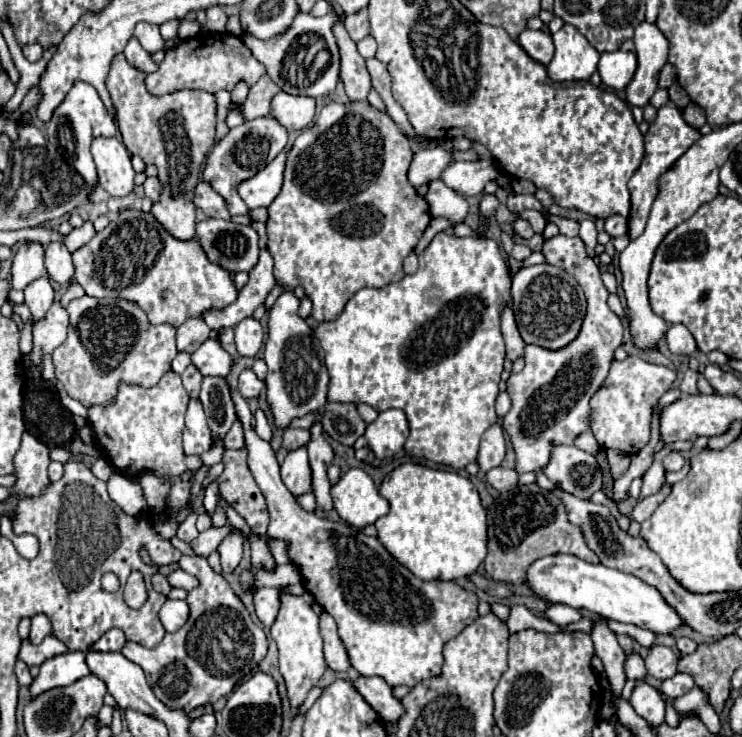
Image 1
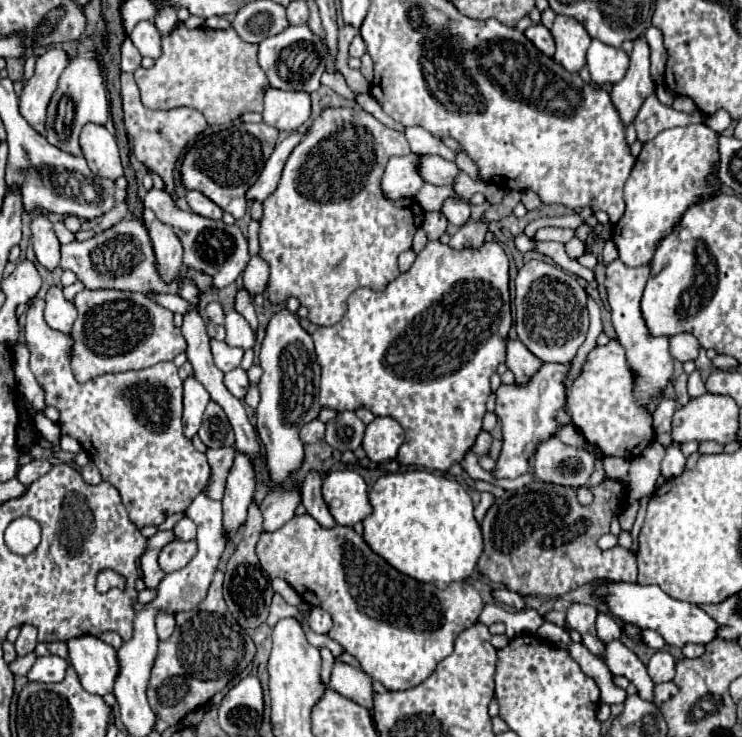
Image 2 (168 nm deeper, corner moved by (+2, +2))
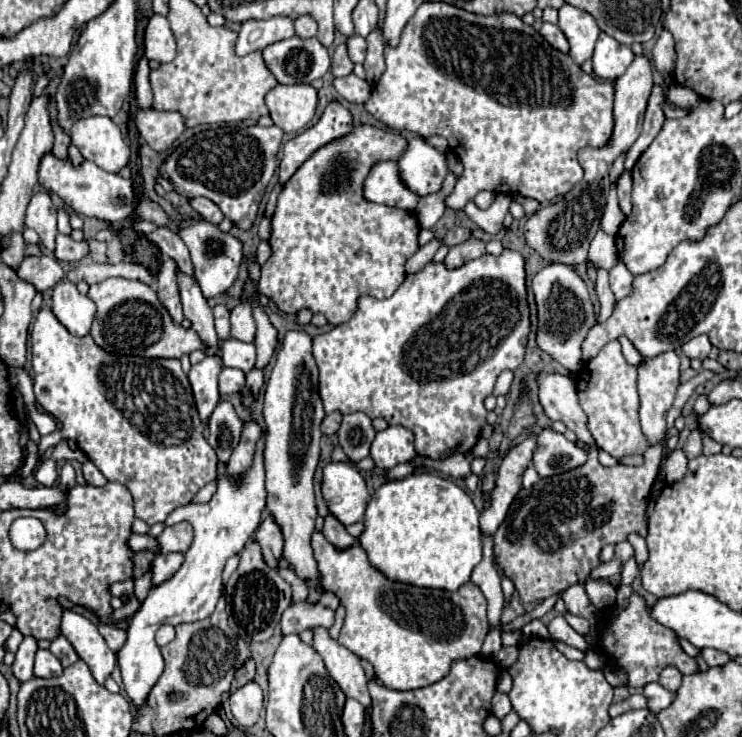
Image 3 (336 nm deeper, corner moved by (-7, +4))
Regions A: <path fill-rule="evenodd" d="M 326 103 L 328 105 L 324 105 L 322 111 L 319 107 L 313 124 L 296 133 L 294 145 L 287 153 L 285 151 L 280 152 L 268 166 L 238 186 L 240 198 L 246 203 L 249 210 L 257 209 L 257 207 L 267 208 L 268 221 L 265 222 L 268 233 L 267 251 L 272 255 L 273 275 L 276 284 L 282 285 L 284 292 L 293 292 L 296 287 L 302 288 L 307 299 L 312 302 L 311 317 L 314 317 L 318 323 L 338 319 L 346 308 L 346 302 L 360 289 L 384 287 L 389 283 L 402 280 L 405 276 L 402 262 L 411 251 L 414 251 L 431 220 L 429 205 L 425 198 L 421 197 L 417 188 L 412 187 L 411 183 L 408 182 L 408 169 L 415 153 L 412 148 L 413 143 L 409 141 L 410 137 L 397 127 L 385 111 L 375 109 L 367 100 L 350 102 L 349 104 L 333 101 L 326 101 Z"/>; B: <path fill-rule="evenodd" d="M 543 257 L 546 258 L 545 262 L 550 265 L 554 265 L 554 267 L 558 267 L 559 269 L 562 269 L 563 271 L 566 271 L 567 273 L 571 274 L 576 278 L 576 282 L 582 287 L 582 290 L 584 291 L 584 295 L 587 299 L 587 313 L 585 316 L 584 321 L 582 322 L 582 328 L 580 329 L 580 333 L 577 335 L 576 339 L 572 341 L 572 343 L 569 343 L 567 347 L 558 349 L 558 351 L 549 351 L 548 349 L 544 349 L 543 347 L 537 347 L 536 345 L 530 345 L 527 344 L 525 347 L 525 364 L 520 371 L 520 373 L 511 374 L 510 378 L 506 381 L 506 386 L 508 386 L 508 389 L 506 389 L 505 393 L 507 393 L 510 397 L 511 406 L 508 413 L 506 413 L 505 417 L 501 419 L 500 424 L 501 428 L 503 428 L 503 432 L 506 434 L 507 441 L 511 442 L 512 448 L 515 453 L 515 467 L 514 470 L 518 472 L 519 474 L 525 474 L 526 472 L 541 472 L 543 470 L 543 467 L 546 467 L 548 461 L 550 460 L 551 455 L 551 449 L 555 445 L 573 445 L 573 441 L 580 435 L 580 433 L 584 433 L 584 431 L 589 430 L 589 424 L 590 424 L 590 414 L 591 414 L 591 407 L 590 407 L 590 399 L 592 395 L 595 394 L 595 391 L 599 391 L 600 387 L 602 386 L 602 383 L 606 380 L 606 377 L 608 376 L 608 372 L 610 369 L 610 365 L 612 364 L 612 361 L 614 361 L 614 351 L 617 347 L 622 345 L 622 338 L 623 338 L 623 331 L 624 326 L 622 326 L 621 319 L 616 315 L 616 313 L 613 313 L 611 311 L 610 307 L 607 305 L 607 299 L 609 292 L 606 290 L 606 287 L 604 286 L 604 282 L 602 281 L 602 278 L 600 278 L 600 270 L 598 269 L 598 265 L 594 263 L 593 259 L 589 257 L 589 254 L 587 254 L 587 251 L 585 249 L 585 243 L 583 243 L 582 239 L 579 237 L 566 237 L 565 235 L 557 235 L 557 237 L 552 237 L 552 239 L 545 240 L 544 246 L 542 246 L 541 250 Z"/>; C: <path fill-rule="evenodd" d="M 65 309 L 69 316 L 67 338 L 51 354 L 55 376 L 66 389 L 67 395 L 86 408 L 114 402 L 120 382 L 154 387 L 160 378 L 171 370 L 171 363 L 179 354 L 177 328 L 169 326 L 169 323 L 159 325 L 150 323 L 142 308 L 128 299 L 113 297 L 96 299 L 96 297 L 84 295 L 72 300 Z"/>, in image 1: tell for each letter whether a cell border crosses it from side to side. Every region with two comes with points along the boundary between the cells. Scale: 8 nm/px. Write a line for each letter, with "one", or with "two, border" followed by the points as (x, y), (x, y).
A: two, border (287, 153), (282, 173), (282, 184), (277, 195), (267, 208)
B: one
C: one

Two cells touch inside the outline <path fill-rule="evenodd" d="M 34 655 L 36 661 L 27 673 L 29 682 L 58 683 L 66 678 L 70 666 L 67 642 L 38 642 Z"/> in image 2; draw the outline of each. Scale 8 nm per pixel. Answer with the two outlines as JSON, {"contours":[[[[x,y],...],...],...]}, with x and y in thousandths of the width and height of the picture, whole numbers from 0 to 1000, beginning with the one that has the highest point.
{"contours":[[[[51,871],[46,881],[46,889],[49,889],[49,893],[63,889],[78,889],[78,891],[90,894],[93,890],[90,871]]],[[[78,889],[50,891],[43,908],[36,913],[39,925],[78,927],[89,920],[94,900]]]]}

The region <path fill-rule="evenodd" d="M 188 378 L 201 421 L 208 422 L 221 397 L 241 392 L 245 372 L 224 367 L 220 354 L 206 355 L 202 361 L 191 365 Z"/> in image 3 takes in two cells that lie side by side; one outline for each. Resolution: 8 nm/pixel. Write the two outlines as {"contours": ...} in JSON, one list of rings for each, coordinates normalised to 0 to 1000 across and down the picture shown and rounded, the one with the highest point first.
{"contours":[[[[296,480],[278,482],[272,490],[257,495],[253,513],[271,571],[280,573],[287,556],[296,547],[294,509],[302,499]]],[[[302,498],[294,509],[294,526],[298,539],[325,532],[330,521],[330,505],[319,499]]]]}

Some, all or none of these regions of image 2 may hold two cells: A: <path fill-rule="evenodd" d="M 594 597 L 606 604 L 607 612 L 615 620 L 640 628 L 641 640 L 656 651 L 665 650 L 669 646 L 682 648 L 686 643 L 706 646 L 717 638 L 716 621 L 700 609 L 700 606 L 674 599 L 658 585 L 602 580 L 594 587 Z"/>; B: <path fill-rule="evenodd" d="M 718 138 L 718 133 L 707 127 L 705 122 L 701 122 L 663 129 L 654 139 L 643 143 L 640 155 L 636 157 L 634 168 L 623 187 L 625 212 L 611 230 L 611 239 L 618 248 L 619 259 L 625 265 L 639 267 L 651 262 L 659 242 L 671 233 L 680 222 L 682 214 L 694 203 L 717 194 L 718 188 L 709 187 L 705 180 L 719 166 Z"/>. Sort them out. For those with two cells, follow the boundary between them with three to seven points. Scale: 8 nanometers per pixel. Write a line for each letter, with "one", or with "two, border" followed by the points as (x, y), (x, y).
A: two, border (641, 630), (644, 628), (655, 630), (668, 646)
B: one

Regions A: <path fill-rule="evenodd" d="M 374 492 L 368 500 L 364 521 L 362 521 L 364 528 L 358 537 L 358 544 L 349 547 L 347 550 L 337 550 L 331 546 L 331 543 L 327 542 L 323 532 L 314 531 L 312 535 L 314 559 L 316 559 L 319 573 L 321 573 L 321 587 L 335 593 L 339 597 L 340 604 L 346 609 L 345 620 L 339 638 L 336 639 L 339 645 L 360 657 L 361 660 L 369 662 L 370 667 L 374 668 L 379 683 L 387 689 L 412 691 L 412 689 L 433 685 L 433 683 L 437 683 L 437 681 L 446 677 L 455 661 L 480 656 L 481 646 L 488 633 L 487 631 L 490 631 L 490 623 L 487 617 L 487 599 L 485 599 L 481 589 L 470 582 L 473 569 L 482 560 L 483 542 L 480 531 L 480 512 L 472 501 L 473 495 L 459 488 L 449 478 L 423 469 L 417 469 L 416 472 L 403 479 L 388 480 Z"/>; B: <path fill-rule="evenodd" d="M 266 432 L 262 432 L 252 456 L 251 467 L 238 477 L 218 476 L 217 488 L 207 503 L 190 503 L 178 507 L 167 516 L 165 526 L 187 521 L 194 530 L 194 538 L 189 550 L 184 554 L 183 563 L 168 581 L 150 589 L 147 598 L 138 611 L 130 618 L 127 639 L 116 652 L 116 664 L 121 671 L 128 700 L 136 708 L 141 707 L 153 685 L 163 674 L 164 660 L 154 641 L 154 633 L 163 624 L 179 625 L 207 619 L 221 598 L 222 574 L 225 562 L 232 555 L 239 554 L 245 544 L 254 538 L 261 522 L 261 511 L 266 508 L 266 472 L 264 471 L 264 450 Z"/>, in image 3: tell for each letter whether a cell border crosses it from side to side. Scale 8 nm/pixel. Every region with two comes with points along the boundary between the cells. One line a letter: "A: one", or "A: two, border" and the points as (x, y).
A: two, border (358, 544), (366, 553), (368, 562), (390, 580), (452, 591), (469, 582)
B: one

